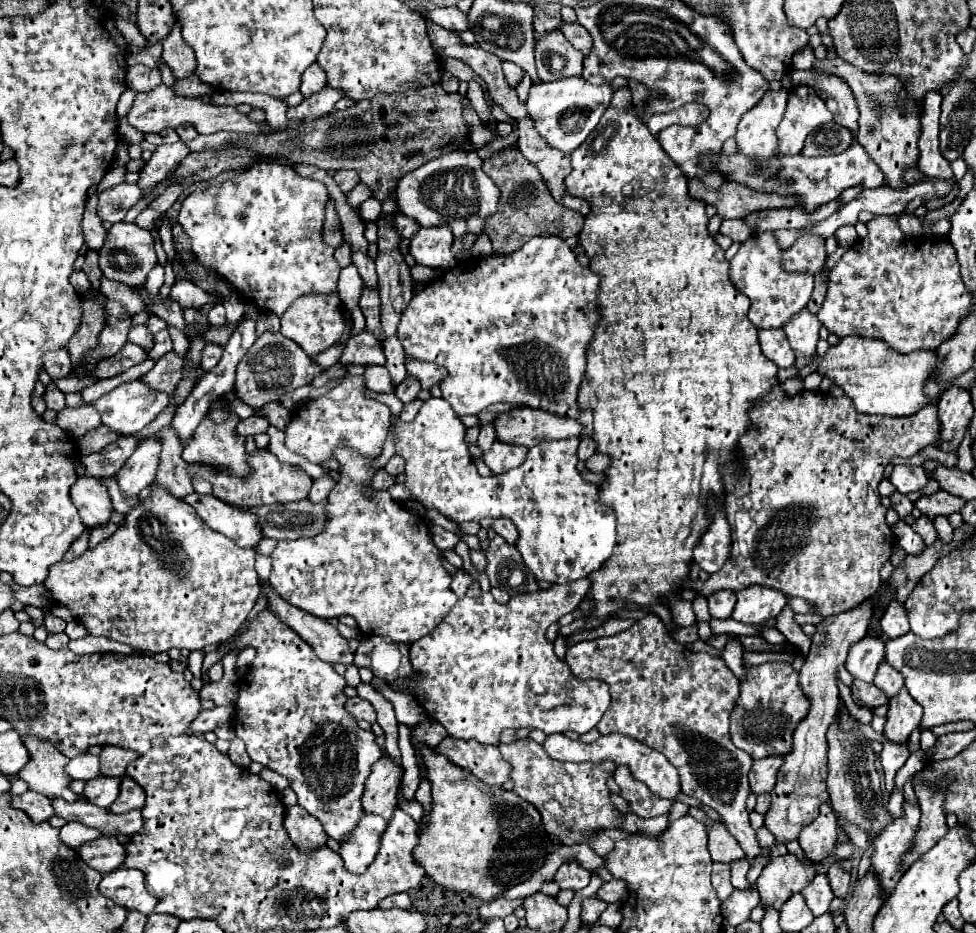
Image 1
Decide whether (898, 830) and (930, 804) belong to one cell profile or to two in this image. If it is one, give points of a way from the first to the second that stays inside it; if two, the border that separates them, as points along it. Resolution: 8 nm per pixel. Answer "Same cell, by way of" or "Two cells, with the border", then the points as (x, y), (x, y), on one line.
Two cells, with the border (904, 870), (902, 856), (910, 850), (912, 840), (919, 828), (921, 810), (917, 805)

